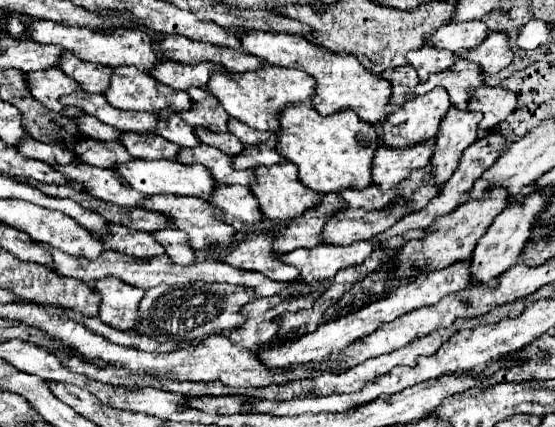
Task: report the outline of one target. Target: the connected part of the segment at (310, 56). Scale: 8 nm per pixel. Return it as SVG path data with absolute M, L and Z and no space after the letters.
M240 31L242 33L242 47L250 55L256 55L270 65L300 69L316 79L316 95L314 95L314 109L322 115L332 115L344 109L352 109L362 117L366 123L382 123L386 121L386 105L390 103L392 85L384 81L380 75L370 73L362 67L356 57L346 53L326 53L320 45L310 43L302 35L288 35L288 33L262 33L262 31Z

